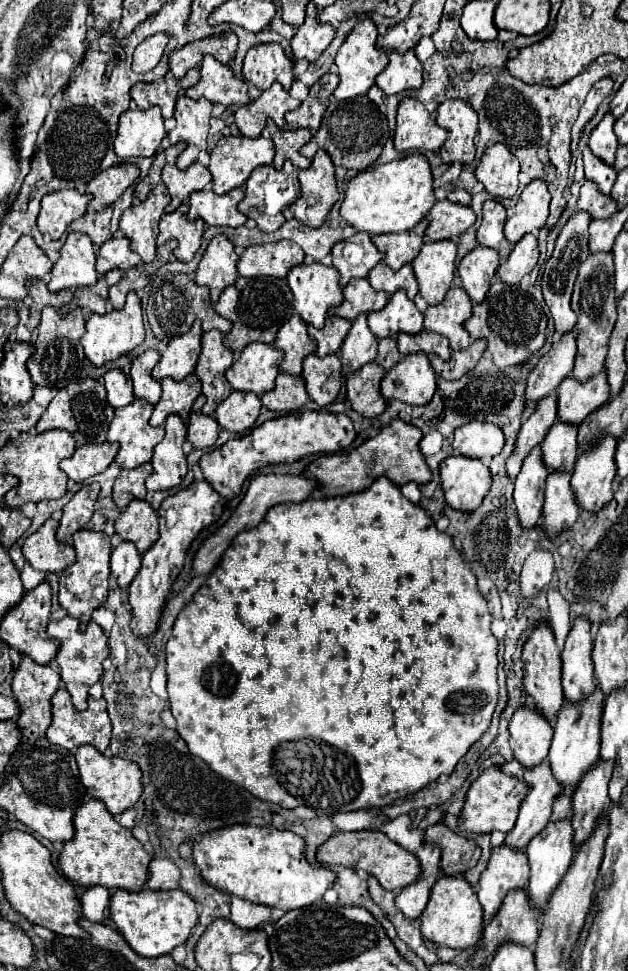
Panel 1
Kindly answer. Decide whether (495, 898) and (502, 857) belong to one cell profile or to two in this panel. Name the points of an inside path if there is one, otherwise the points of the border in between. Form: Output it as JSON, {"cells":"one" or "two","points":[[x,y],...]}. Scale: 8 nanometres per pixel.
{"cells":"one","points":[[491,877]]}

